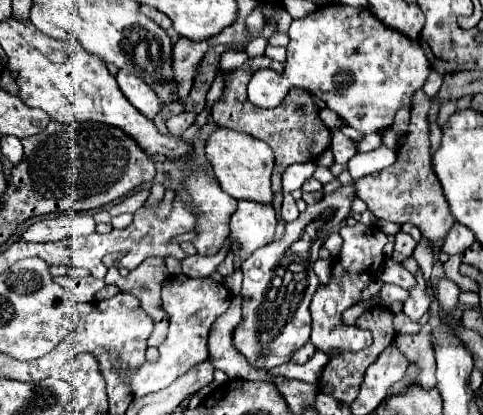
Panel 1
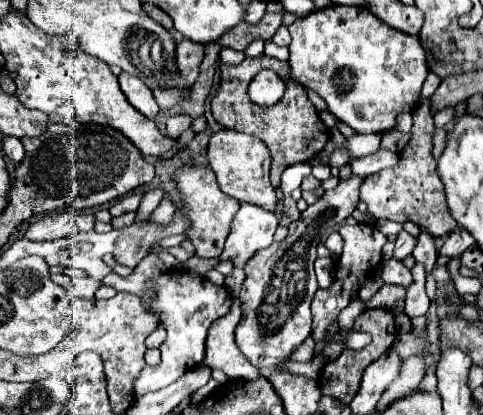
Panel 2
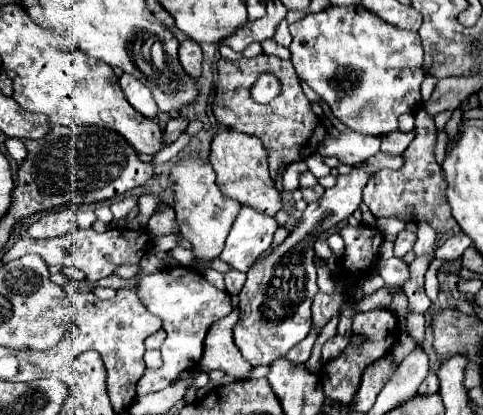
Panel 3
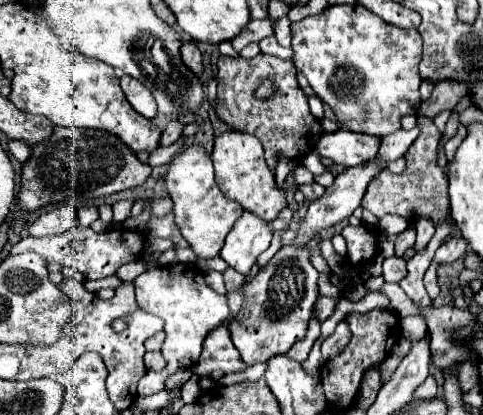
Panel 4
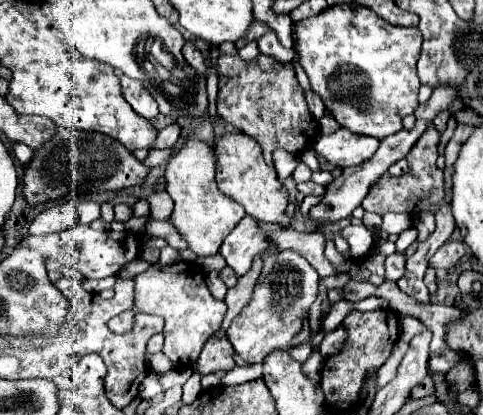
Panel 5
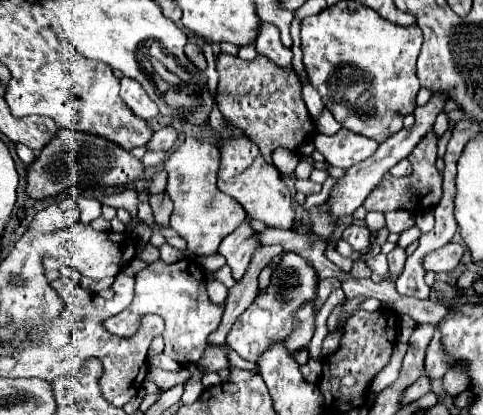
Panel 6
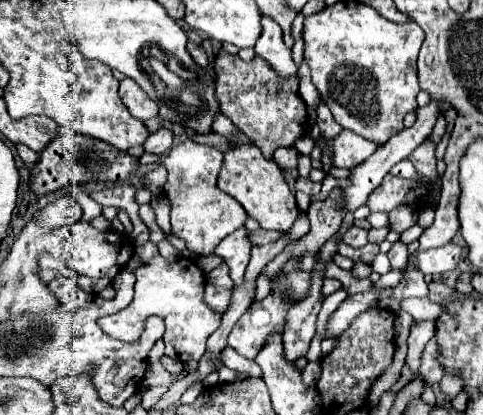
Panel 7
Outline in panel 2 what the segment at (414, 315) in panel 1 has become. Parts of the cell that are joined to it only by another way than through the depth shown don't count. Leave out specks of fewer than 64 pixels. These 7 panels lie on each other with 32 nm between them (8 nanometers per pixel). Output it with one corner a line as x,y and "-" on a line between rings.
416,262
412,268
414,282
406,288
406,314
408,316
424,316
430,308
430,298
424,292
424,276
426,276
424,266

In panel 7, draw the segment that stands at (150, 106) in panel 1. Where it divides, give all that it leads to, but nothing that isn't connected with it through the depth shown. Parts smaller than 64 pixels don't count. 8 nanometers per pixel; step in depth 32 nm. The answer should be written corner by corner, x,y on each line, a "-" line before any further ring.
124,78
120,82
120,98
126,104
128,112
142,122
158,116
158,104
154,100
150,100
148,94
136,82
132,82
128,78

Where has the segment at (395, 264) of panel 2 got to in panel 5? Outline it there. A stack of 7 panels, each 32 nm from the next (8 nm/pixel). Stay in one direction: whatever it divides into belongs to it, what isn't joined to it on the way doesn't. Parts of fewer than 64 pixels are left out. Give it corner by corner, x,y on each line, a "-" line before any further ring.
394,252
386,258
386,280
396,282
404,274
404,262
406,256
402,252

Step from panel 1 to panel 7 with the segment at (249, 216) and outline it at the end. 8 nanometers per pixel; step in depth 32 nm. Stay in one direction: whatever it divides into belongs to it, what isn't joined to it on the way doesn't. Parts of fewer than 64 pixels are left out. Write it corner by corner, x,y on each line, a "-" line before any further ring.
238,228
230,236
226,236
218,246
216,246
216,256
220,256
228,268
230,268
230,278
234,282
234,288
244,282
244,270
250,260
250,240
246,238
246,228

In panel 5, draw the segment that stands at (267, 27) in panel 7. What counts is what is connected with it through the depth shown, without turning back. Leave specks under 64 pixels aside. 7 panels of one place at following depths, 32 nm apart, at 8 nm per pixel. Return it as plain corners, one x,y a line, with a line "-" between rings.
268,30
264,36
258,38
258,50
260,54
266,54
278,62
284,62
284,64
290,64
292,58
294,58
294,50
290,48
284,48
280,42
278,42
278,36
274,30

